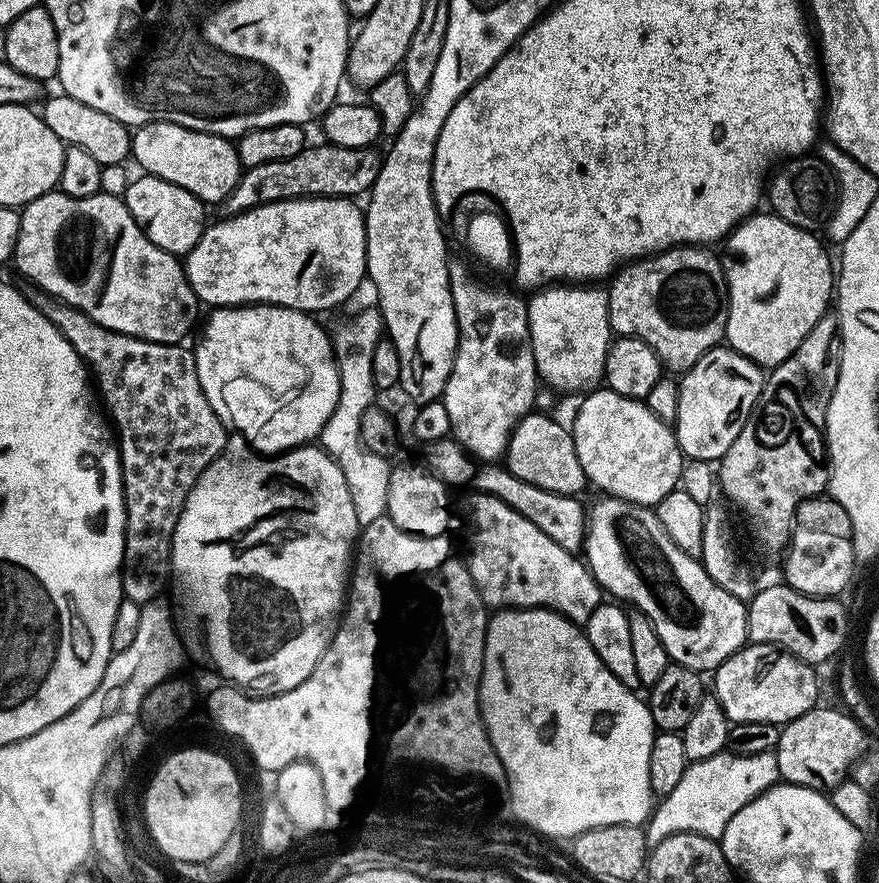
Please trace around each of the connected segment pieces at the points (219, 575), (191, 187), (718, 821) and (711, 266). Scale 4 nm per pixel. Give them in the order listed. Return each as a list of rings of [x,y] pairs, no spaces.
[[[229,435],[224,443],[224,451],[190,490],[172,539],[172,572],[174,580],[180,583],[180,600],[184,603],[182,644],[187,655],[196,660],[212,659],[213,666],[228,679],[225,681],[257,696],[277,696],[286,690],[294,690],[294,686],[301,684],[314,670],[314,666],[318,666],[342,619],[346,593],[350,587],[350,569],[354,564],[361,531],[362,526],[358,522],[358,514],[354,514],[354,502],[350,498],[346,478],[342,478],[342,470],[323,448],[301,446],[269,458],[253,451],[243,436]]]
[[[156,120],[153,124],[141,124],[132,132],[131,159],[141,164],[143,171],[157,176],[174,186],[182,186],[205,205],[215,206],[234,190],[242,175],[240,156],[236,144],[227,136],[215,136],[209,132],[193,132],[186,126]]]
[[[727,750],[714,754],[705,760],[694,760],[689,763],[686,774],[682,774],[682,782],[670,790],[670,794],[663,797],[655,805],[654,811],[646,821],[646,835],[649,845],[661,844],[666,838],[670,838],[679,832],[693,832],[709,836],[711,840],[719,841],[723,837],[726,826],[742,806],[746,806],[754,798],[758,798],[769,788],[775,788],[781,779],[780,767],[776,761],[775,751],[754,754],[753,756],[736,756]]]
[[[673,246],[663,252],[637,258],[625,263],[611,277],[610,283],[612,283],[612,288],[609,287],[607,289],[608,317],[610,318],[610,326],[613,333],[620,338],[635,338],[646,341],[654,349],[656,357],[660,359],[660,363],[665,369],[673,368],[676,374],[683,374],[694,366],[694,362],[698,362],[698,358],[702,358],[702,354],[706,354],[710,349],[717,347],[725,339],[724,327],[726,326],[726,318],[728,317],[728,301],[726,299],[726,285],[724,283],[724,265],[721,257],[719,255],[715,256],[712,250],[709,250],[707,247]]]

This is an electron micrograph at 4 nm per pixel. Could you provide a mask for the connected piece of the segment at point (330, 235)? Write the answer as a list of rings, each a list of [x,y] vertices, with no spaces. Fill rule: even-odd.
[[[305,198],[303,200],[279,200],[273,204],[263,204],[257,208],[251,208],[249,212],[243,212],[237,216],[230,216],[221,219],[220,224],[205,227],[192,251],[186,256],[186,275],[188,284],[194,290],[197,301],[204,300],[208,306],[251,306],[254,304],[275,304],[281,308],[292,308],[297,314],[320,314],[327,308],[332,308],[335,304],[340,304],[343,300],[348,300],[360,288],[360,283],[365,283],[366,269],[368,267],[369,247],[364,233],[365,213],[361,205],[348,198]]]

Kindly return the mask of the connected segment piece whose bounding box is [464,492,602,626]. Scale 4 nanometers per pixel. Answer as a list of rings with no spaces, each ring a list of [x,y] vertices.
[[[485,492],[472,494],[464,516],[468,519],[466,567],[485,605],[496,610],[547,608],[568,617],[577,626],[587,625],[590,614],[594,614],[594,610],[602,602],[602,589],[587,563],[579,555],[562,550],[562,546],[558,546],[558,542],[554,542],[550,534],[542,534],[542,530],[538,530],[538,526],[534,526],[530,518],[522,518],[518,510],[506,506],[506,502],[488,496]]]

